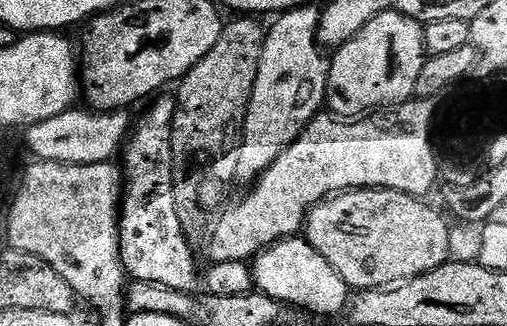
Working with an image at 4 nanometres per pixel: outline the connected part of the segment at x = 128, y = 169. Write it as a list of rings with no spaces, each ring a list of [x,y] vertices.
[[[158,96],[153,99],[150,111],[143,116],[142,119],[137,119],[136,125],[131,129],[130,137],[126,139],[121,151],[122,164],[120,162],[120,178],[124,185],[120,190],[120,209],[118,211],[118,243],[120,244],[120,256],[122,257],[122,268],[127,275],[136,282],[155,282],[164,288],[174,288],[176,292],[189,294],[197,291],[200,286],[200,270],[197,270],[194,264],[194,254],[190,251],[190,244],[186,240],[187,231],[180,224],[180,216],[176,212],[176,204],[174,203],[174,157],[172,156],[172,124],[174,123],[174,107],[176,105],[175,99],[162,98],[166,96]]]

